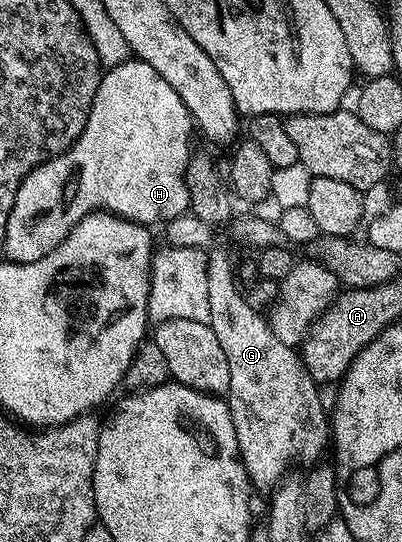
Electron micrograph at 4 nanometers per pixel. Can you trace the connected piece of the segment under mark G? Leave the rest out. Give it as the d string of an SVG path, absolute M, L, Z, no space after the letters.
M223 251L210 252L206 256L205 273L208 290L209 317L213 333L217 333L217 342L229 361L229 390L226 393L227 407L233 417L233 429L237 433L239 458L252 488L259 487L264 493L279 486L288 474L287 466L294 459L304 459L307 465L314 464L320 458L323 446L329 443L329 415L323 411L323 399L319 396L320 384L310 376L308 366L303 362L300 352L294 347L283 345L271 331L271 324L256 308L252 307L248 296L241 290L236 279L236 264L227 260Z

